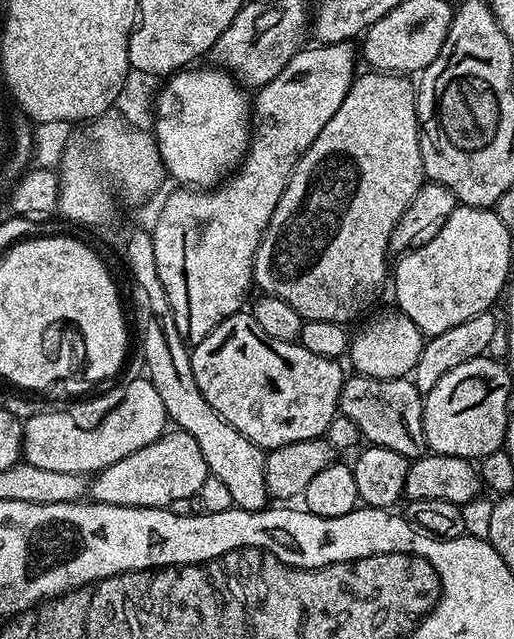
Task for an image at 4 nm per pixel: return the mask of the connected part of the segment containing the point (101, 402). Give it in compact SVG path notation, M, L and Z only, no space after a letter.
M147 378L131 380L104 396L95 396L84 404L79 404L75 412L50 412L44 410L36 416L28 416L22 421L23 454L22 459L33 466L41 466L41 470L57 470L61 474L94 474L113 466L113 462L121 462L129 454L149 446L157 437L168 431L169 419L165 405L157 389Z

